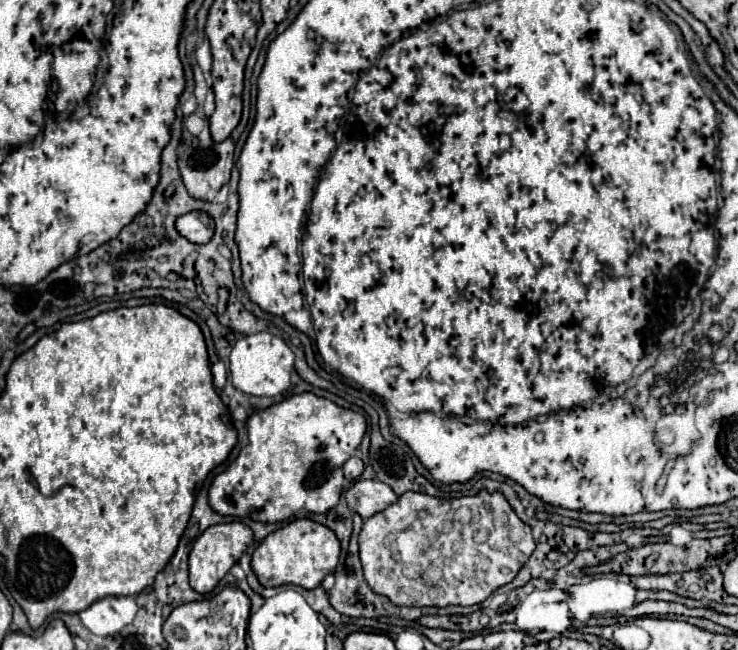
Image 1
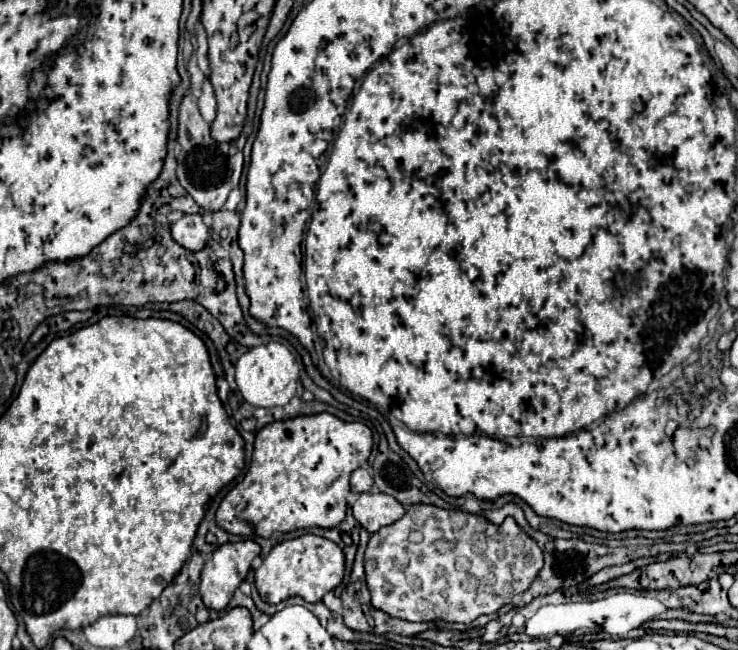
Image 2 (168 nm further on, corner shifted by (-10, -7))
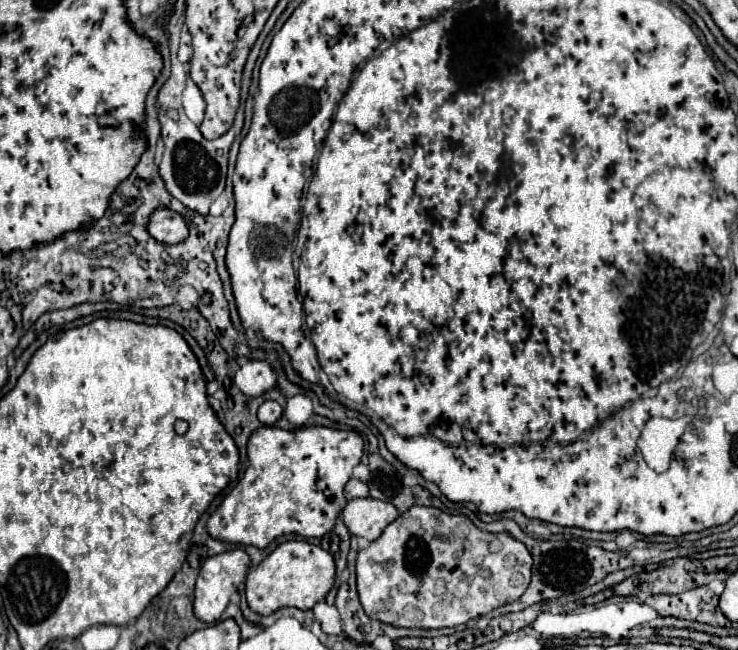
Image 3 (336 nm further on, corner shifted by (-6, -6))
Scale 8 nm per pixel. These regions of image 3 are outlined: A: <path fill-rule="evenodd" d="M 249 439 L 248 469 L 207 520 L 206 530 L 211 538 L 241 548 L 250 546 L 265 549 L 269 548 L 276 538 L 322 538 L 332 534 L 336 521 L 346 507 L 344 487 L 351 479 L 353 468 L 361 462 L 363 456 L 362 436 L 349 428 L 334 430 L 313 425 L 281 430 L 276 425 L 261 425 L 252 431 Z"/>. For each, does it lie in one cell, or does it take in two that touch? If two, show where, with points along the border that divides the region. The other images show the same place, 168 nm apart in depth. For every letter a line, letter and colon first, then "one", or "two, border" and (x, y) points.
A: one

